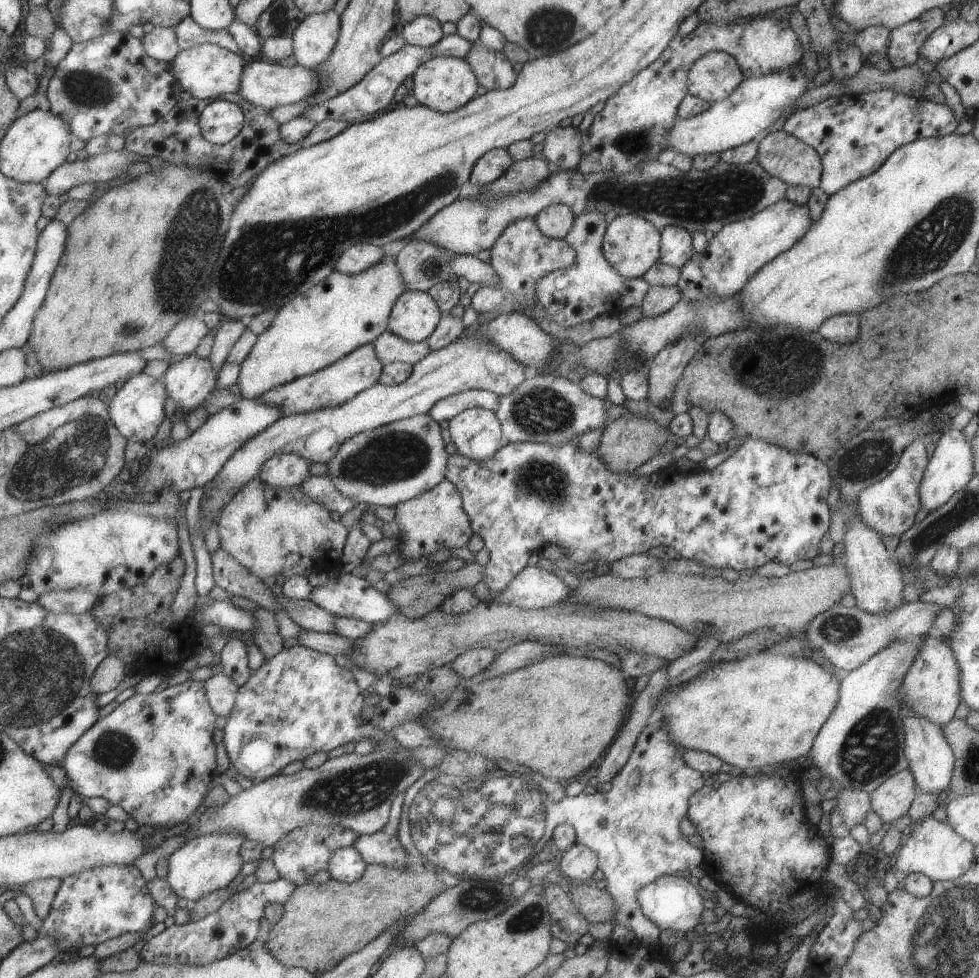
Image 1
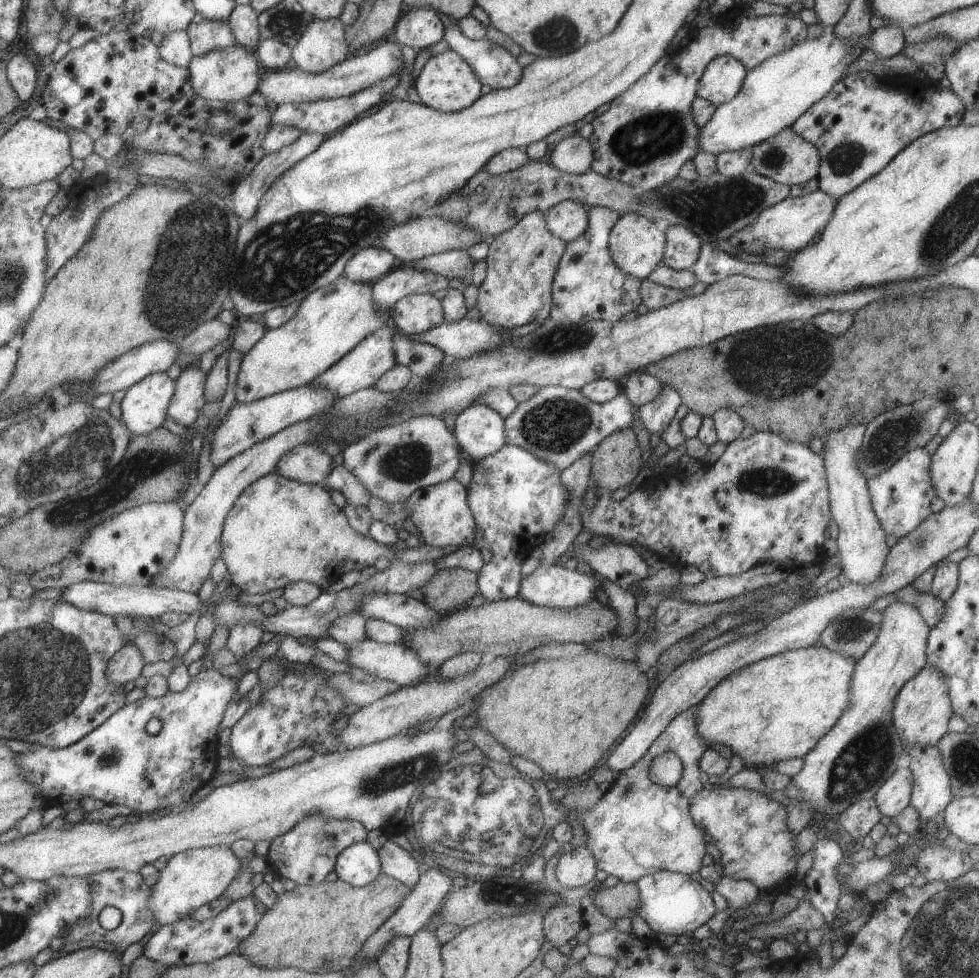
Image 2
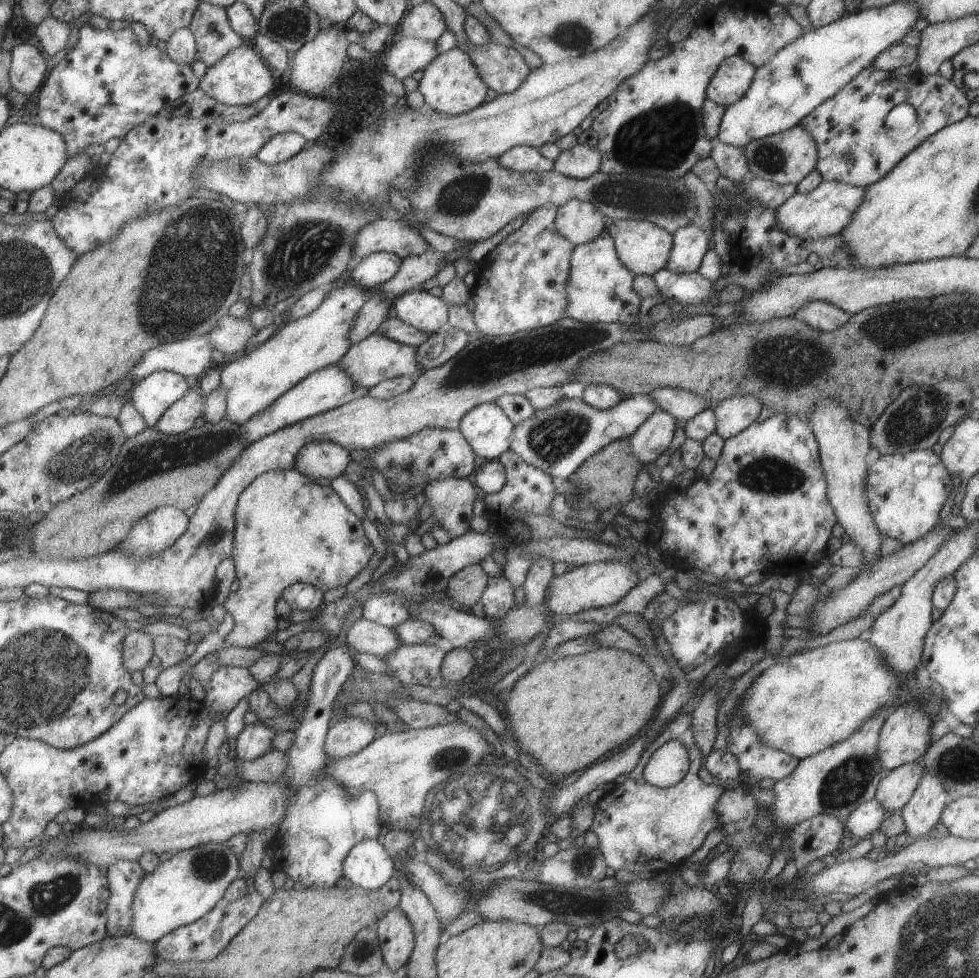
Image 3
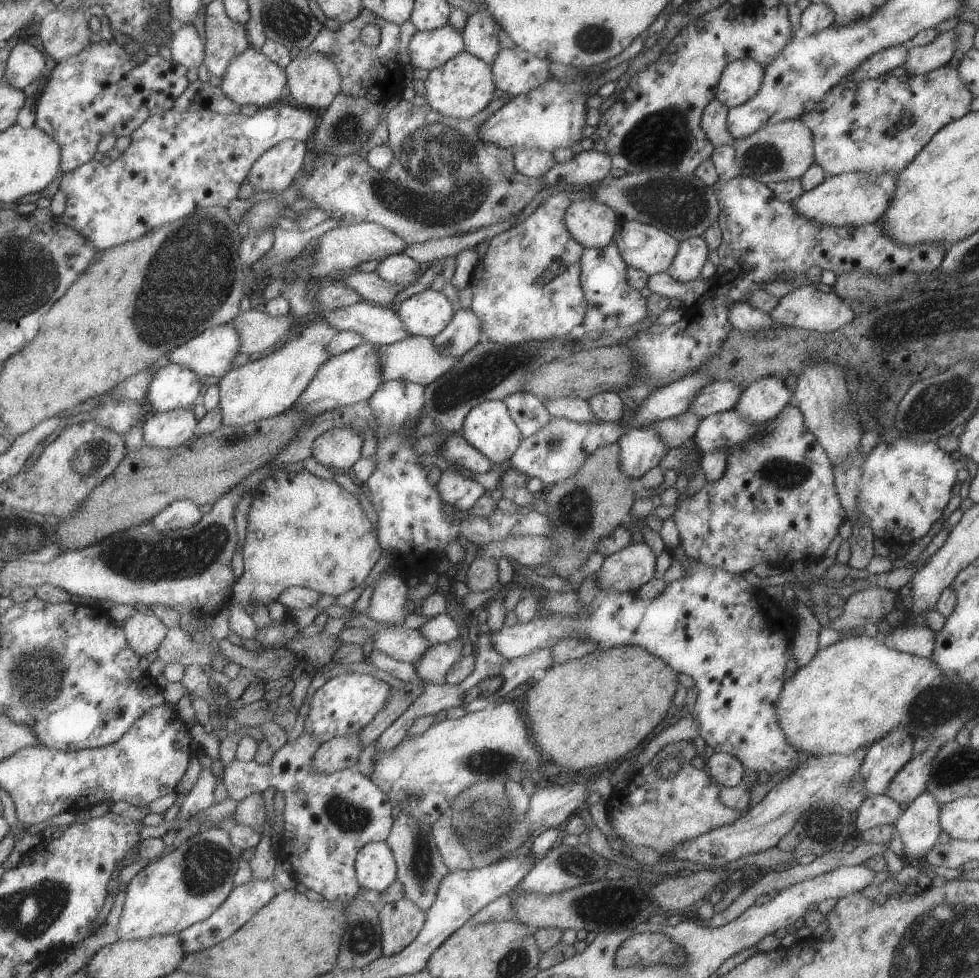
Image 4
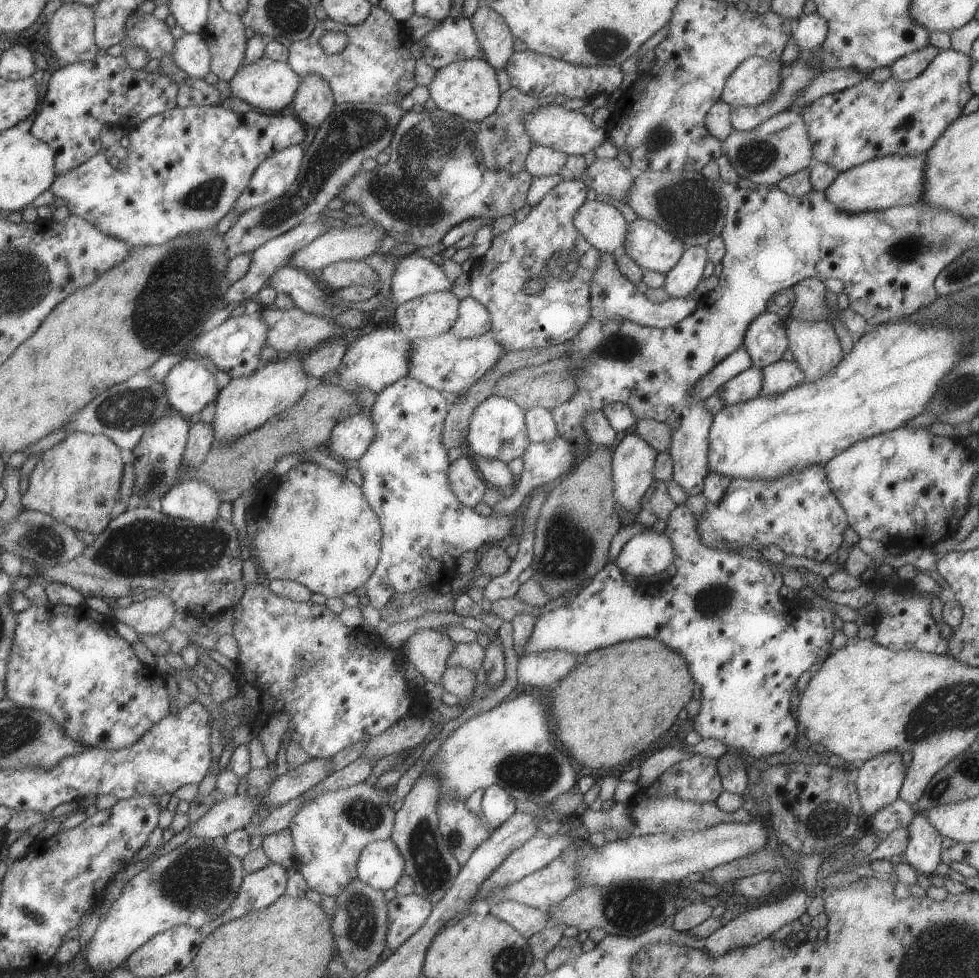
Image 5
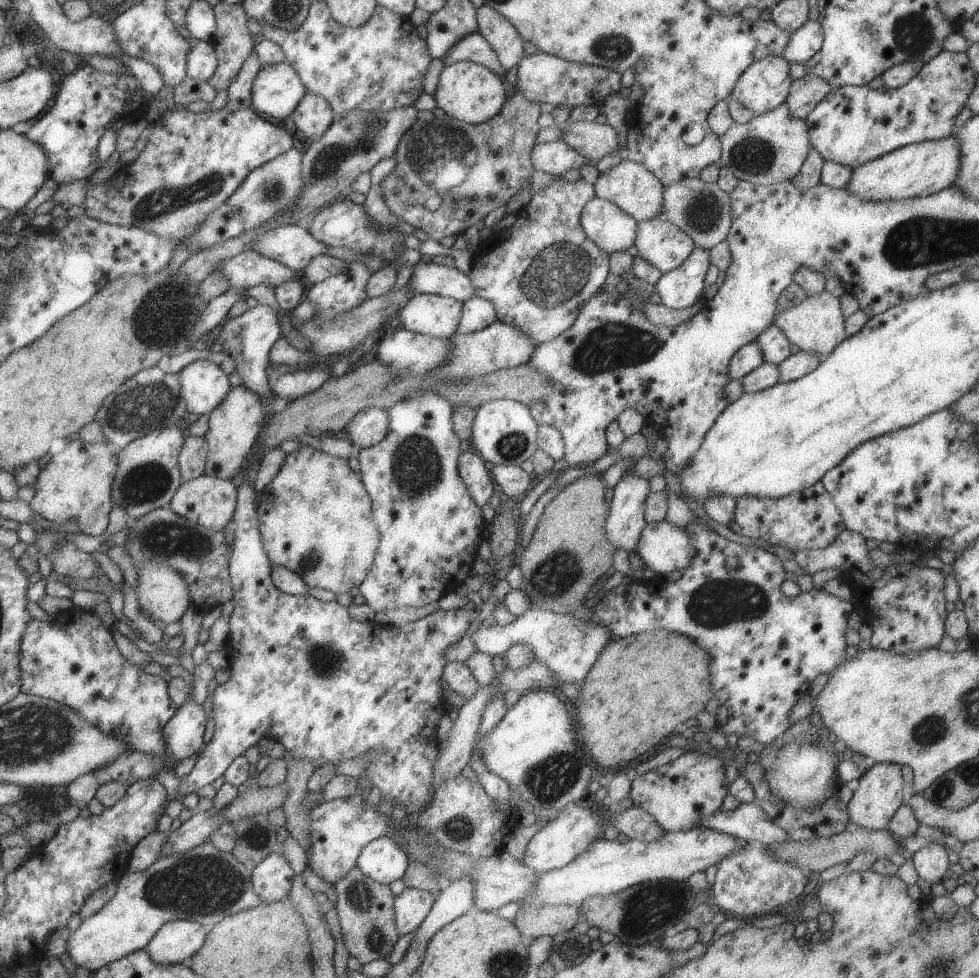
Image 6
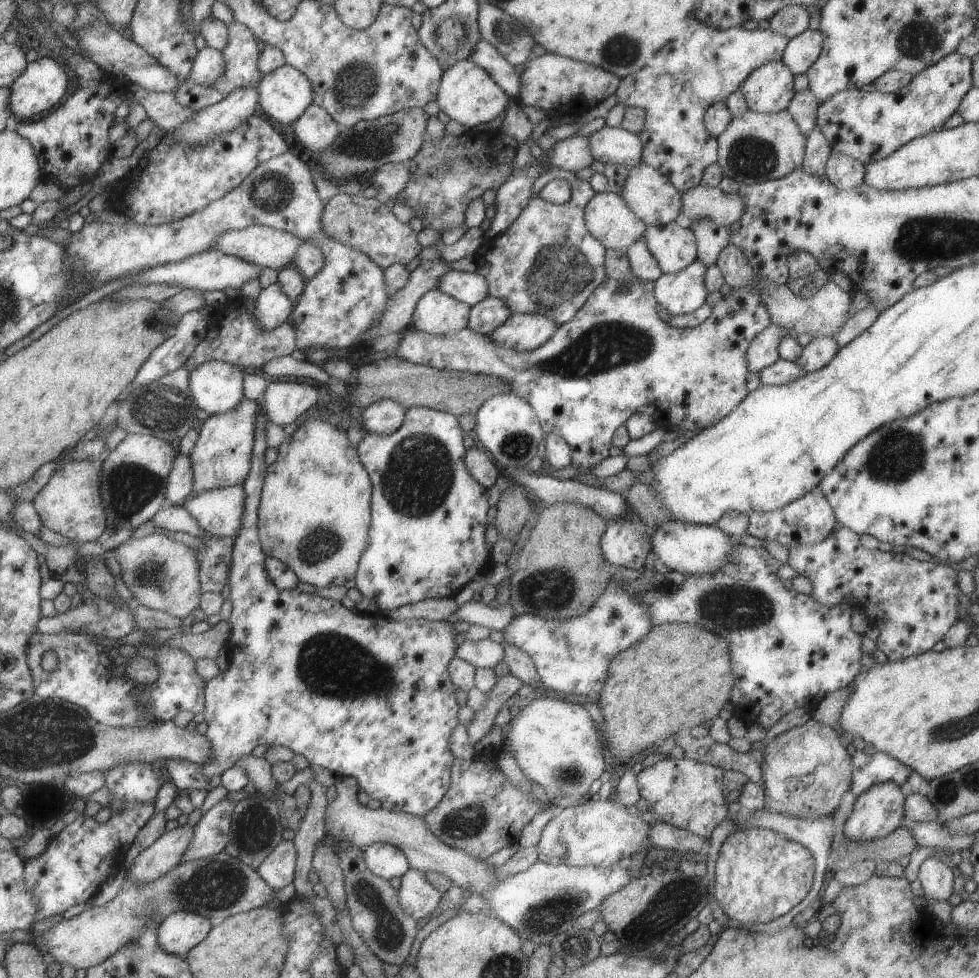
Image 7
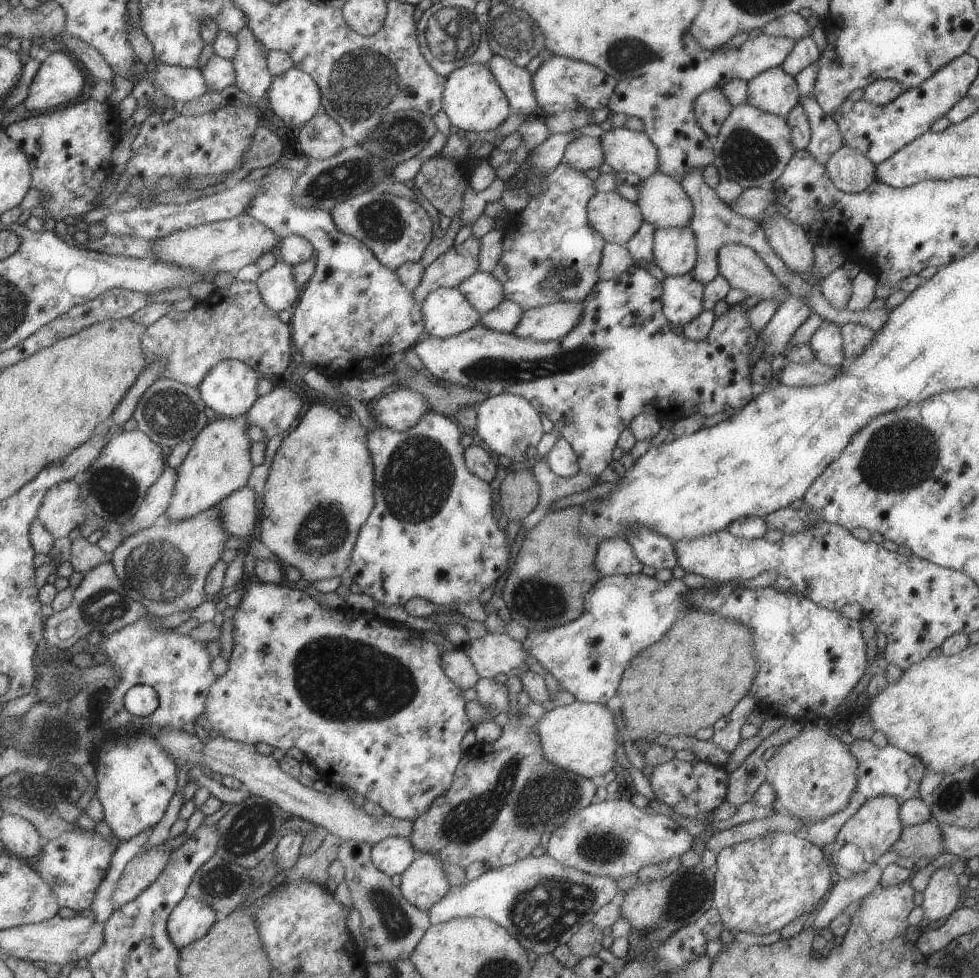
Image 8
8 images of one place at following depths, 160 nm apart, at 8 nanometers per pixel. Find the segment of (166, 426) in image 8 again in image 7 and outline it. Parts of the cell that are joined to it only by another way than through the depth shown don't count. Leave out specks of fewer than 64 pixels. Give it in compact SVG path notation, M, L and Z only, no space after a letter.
M179 365L174 371L168 372L146 385L132 388L120 401L115 400L107 416L114 416L114 424L127 433L151 435L170 442L177 450L177 442L190 429L201 426L197 419L198 406L190 393L188 383L189 370Z

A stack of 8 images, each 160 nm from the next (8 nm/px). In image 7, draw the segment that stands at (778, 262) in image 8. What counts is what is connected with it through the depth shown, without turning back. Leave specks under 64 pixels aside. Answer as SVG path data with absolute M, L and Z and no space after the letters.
M708 220L691 221L689 228L693 231L696 238L697 259L706 268L716 262L719 251L728 242L728 227L717 226Z

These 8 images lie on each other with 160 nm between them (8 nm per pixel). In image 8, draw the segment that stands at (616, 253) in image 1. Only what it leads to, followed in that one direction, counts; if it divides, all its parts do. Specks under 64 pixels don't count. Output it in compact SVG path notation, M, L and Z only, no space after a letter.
M689 226L655 229L652 253L654 264L667 277L689 273L696 263L696 242Z

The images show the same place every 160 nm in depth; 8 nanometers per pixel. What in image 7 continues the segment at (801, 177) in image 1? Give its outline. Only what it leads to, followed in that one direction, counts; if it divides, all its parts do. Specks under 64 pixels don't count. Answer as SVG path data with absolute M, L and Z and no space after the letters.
M787 109L776 113L747 110L739 118L731 119L727 128L716 136L716 142L716 163L724 176L736 180L739 185L750 185L784 177L795 167L801 167L806 136Z

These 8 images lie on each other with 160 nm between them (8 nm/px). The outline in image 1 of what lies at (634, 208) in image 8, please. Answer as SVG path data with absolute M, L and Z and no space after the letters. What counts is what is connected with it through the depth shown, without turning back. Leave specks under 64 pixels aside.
M552 204L542 208L534 221L539 232L550 239L563 239L574 221L574 214L565 205Z

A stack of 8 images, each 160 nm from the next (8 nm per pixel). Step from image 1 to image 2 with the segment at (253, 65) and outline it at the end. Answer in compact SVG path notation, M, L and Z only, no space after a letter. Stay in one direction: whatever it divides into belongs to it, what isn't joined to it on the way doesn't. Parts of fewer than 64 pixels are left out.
M383 42L375 48L368 47L367 50L359 52L357 56L345 58L320 73L308 73L297 67L292 70L283 68L267 71L263 69L255 91L263 95L267 102L271 101L276 105L329 100L355 94L355 92L363 90L363 87L371 86L371 83L377 82L379 79L387 78L387 75L403 72L401 68L403 68L403 64L399 48L395 46L395 43Z

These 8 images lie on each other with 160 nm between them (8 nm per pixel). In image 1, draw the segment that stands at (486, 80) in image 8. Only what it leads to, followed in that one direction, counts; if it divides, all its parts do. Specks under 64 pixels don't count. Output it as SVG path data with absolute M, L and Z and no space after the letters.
M433 57L426 60L413 71L411 78L410 94L413 95L418 104L442 113L451 112L469 102L479 88L468 62L457 57Z

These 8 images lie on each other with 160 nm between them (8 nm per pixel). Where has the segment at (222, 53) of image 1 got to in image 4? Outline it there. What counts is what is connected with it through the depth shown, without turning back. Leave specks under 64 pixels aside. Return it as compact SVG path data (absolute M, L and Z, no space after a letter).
M251 44L235 55L220 76L219 90L236 105L267 107L281 98L286 84L286 72L271 62L262 52Z

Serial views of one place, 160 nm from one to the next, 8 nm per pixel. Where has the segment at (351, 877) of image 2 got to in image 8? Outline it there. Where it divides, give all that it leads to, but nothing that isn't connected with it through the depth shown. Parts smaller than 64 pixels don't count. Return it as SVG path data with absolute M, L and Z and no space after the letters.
M387 837L370 848L373 866L387 876L401 874L417 857L417 850L409 840L401 837Z

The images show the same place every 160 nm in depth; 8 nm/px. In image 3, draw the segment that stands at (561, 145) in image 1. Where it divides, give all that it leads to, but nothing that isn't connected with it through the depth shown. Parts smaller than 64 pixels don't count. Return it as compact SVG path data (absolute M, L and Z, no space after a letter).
M576 143L559 153L552 162L553 170L566 177L584 179L598 171L601 155L592 146Z

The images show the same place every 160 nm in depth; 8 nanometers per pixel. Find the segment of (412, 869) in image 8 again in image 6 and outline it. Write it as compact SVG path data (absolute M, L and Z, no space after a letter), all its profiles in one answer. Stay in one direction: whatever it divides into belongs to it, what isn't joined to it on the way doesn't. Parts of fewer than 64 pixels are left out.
M407 888L393 899L395 928L399 937L413 932L431 910L434 897L430 892Z

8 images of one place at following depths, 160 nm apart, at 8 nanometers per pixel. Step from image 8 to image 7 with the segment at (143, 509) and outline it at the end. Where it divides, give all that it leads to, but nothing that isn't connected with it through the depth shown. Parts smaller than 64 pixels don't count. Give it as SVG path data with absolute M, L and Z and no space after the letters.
M175 455L165 485L165 506L180 505L180 502L192 492L192 468L188 455Z

